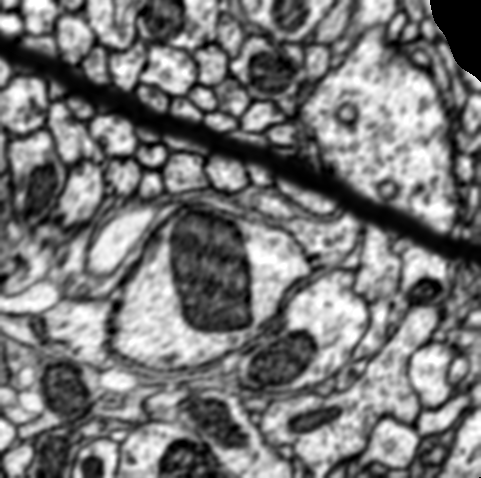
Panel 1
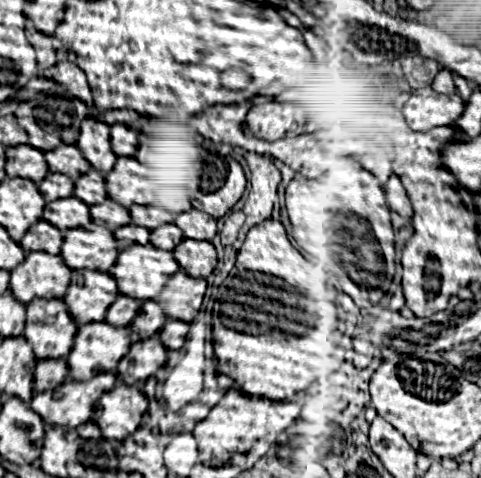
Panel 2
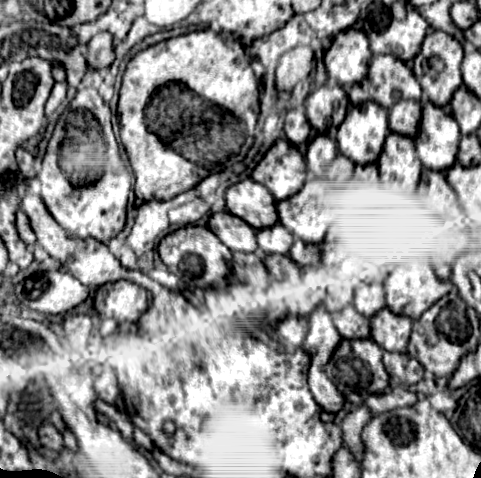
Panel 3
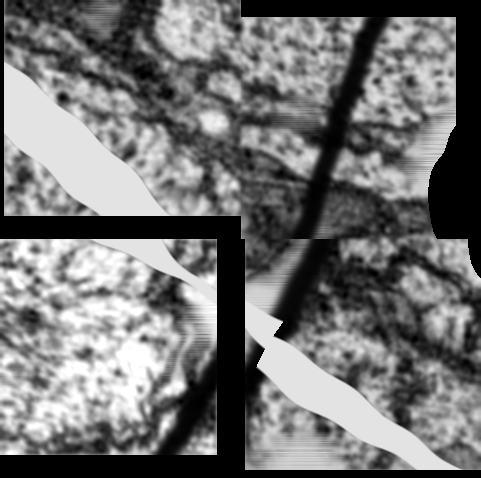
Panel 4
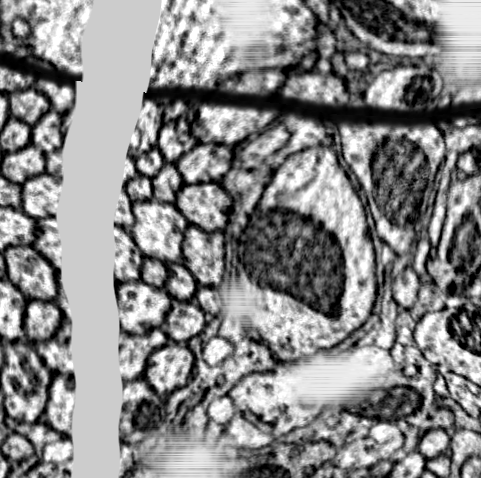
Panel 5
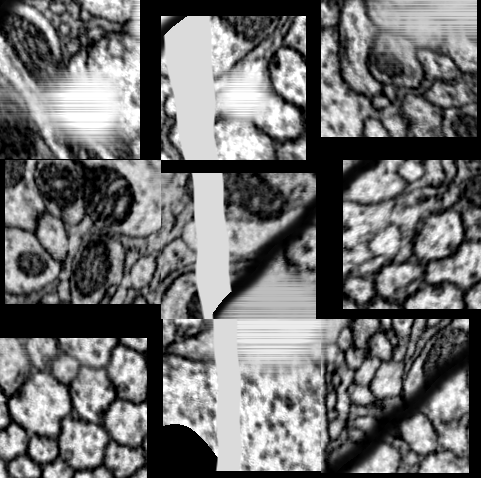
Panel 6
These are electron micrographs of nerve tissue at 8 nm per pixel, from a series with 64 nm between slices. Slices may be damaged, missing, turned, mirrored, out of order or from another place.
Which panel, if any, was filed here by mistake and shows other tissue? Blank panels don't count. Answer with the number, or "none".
4

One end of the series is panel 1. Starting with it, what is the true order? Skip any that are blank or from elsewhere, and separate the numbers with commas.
1, 2, 3, 5, 6

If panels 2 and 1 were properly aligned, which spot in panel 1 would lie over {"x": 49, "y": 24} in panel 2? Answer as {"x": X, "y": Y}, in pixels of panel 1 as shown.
{"x": 354, "y": 13}

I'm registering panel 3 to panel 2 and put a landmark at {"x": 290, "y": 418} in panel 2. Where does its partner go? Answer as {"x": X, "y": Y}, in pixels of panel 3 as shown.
{"x": 198, "y": 4}

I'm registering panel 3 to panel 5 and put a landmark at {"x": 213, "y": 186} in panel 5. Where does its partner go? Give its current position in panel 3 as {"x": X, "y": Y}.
{"x": 234, "y": 210}

